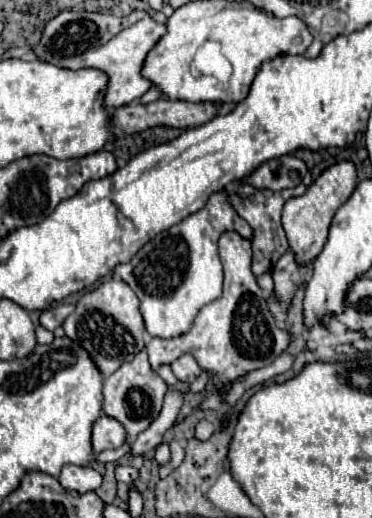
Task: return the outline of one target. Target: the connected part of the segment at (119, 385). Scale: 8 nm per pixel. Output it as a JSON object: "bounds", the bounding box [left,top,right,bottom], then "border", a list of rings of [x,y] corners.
{"bounds":[96,351,168,463],"border":[[[146,351],[138,353],[134,357],[134,361],[130,361],[128,365],[122,365],[116,373],[112,373],[106,383],[104,383],[104,389],[102,389],[102,395],[104,395],[104,401],[102,401],[102,413],[120,421],[126,429],[126,443],[118,449],[108,449],[108,451],[102,451],[96,455],[98,461],[104,461],[104,463],[116,463],[120,457],[124,457],[128,451],[130,451],[130,445],[136,441],[136,437],[148,429],[148,425],[158,417],[160,409],[162,409],[162,403],[164,403],[164,395],[166,395],[168,387],[164,385],[162,377],[158,373],[152,373],[150,365],[148,365],[148,359],[146,359]]]}

